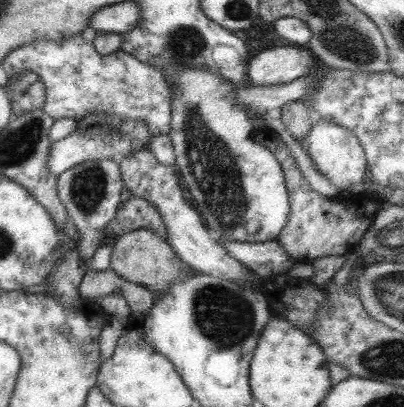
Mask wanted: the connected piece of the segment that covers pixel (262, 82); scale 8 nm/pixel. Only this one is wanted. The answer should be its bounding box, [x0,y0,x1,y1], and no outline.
[246,45,318,86]

